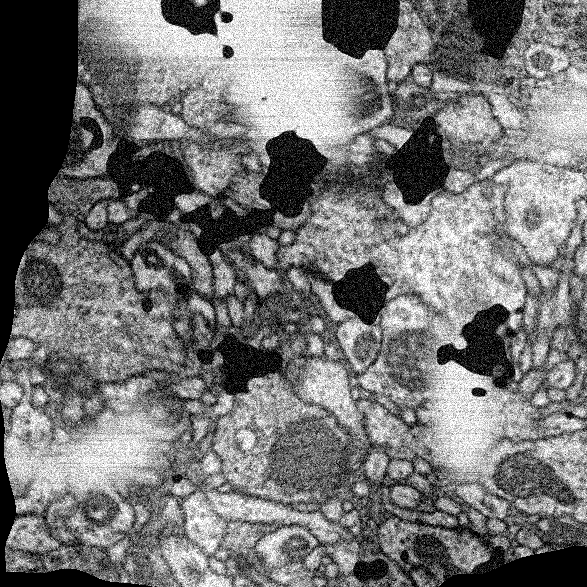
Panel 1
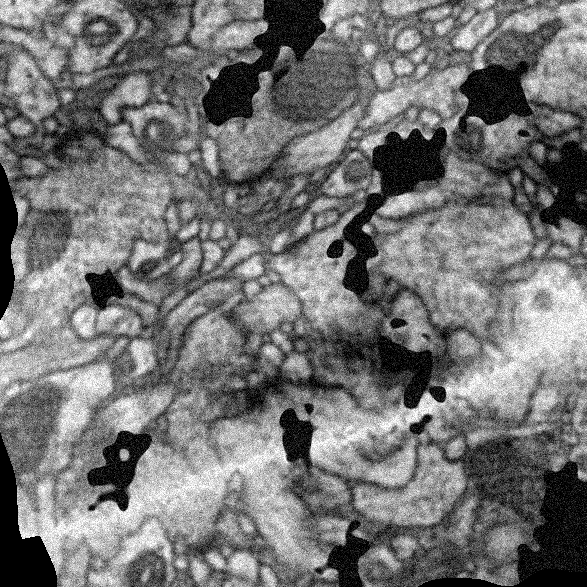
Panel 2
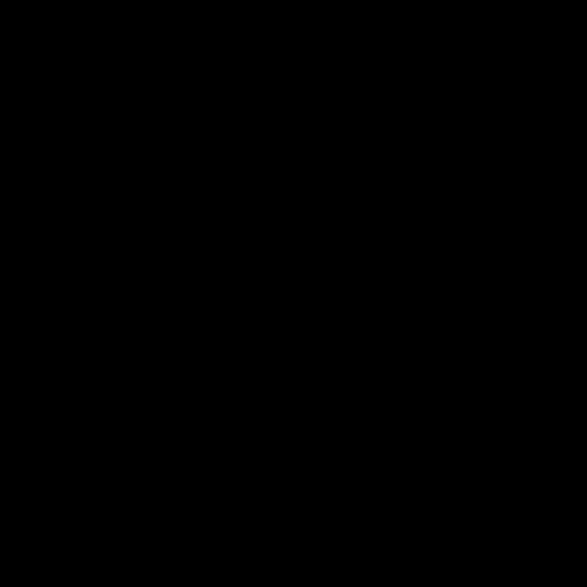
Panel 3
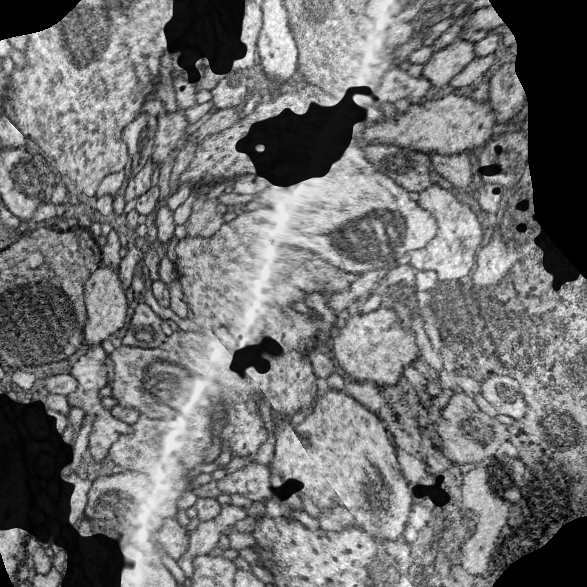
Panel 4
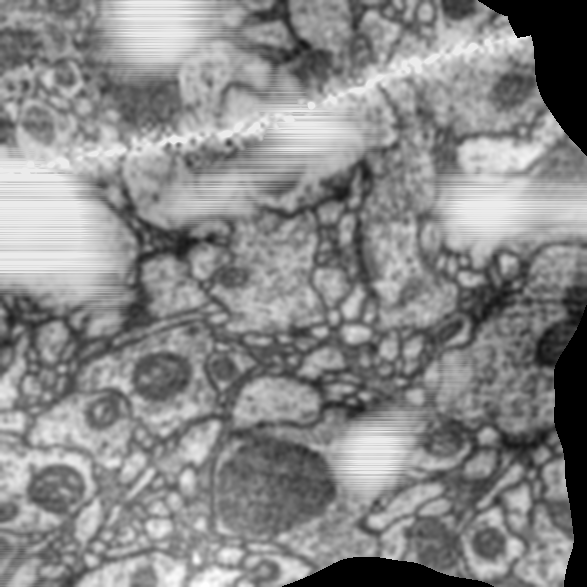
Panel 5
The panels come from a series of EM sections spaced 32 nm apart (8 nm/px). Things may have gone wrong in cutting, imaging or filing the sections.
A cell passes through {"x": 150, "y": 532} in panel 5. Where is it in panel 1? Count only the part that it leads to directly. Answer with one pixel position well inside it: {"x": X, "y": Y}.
{"x": 405, "y": 495}

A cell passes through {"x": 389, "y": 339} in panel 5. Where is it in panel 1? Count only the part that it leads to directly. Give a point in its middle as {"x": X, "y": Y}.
{"x": 223, "y": 276}

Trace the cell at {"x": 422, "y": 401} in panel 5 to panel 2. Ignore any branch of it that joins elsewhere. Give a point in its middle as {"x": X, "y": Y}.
{"x": 186, "y": 210}

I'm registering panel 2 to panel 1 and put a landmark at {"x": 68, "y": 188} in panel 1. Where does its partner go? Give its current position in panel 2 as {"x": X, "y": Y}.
{"x": 44, "y": 362}

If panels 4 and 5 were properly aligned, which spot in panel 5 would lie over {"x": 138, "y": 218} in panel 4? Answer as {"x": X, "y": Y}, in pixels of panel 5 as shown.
{"x": 380, "y": 364}

